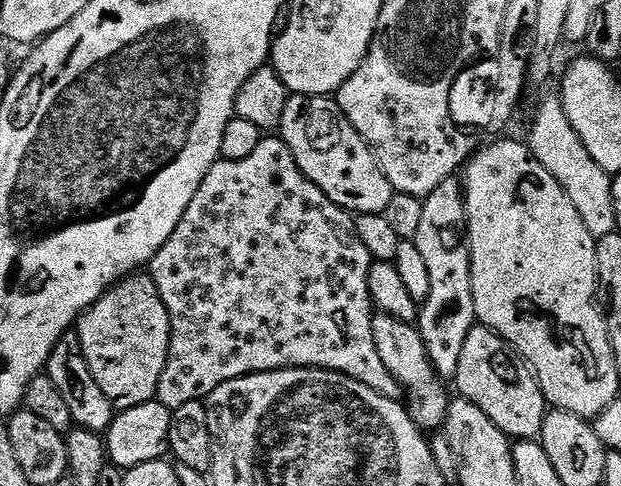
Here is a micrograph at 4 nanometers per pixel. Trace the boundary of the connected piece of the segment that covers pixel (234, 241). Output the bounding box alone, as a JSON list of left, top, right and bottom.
[148,137,400,411]

